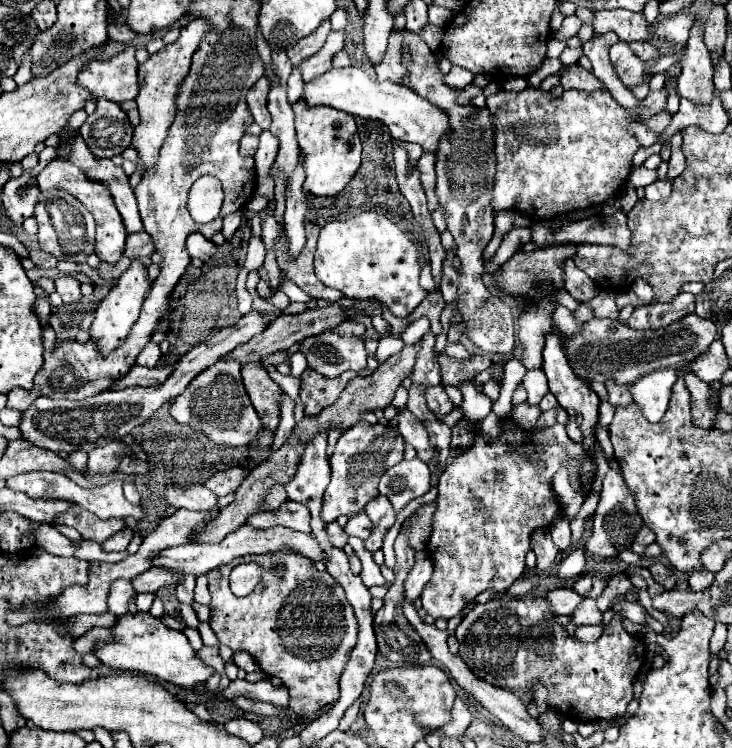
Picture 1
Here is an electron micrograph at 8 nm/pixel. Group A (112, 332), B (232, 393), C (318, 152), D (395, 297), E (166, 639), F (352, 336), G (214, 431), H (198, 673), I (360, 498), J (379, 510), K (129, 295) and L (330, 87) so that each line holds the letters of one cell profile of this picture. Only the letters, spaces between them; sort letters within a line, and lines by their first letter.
A K
B G
C
D
E H
F
I
J
L

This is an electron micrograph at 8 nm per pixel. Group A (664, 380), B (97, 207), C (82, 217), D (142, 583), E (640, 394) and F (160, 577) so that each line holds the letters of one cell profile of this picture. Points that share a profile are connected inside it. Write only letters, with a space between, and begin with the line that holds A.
A E
B
C
D F

